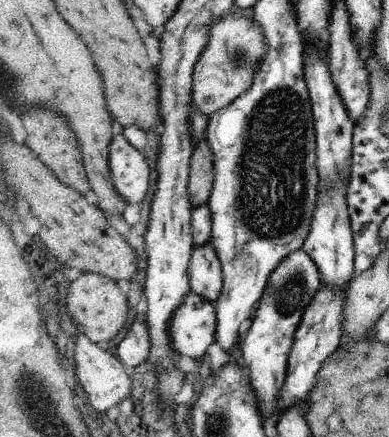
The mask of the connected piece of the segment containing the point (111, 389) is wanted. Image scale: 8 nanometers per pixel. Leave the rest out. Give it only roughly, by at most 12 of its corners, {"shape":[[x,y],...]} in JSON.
{"shape":[[82,331],[78,382],[104,415],[136,384],[120,356]]}

